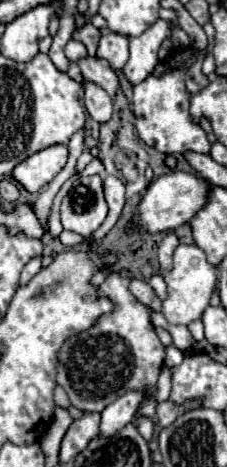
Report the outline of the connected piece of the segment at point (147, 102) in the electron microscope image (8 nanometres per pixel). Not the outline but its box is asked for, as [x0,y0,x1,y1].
[133,64,211,154]

